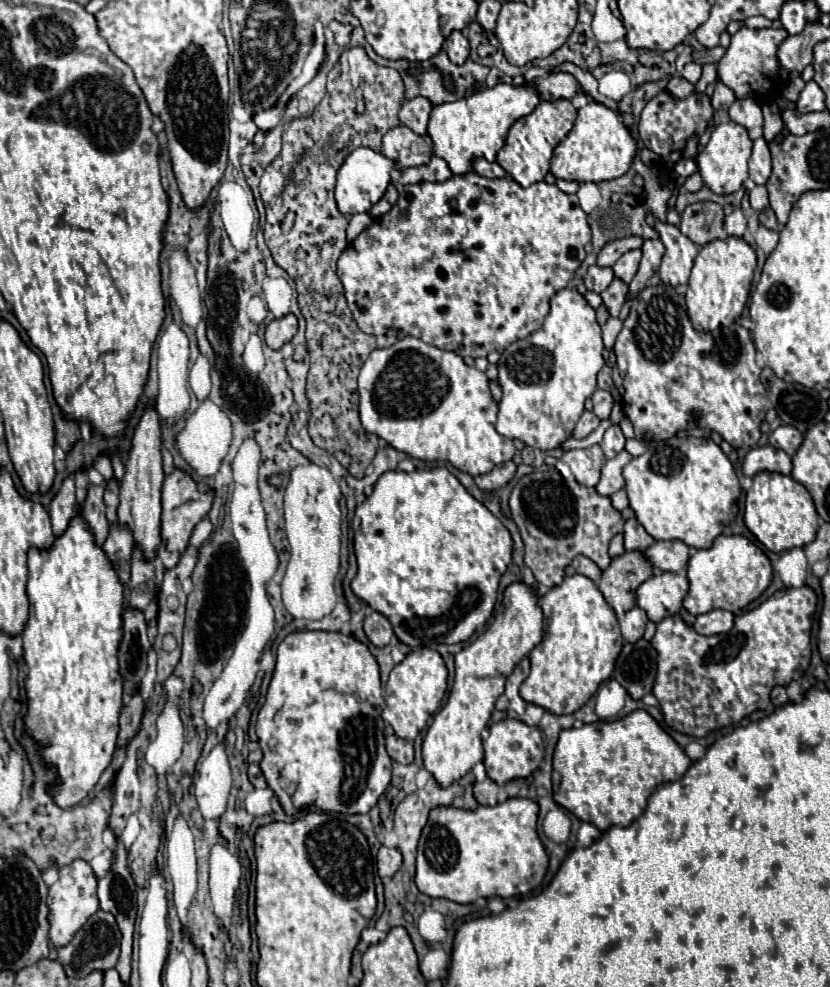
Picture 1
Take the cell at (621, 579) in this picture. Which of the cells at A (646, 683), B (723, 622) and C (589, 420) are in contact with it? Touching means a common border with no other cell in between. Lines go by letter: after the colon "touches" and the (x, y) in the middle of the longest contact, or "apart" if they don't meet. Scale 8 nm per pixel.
A: apart
B: apart
C: apart

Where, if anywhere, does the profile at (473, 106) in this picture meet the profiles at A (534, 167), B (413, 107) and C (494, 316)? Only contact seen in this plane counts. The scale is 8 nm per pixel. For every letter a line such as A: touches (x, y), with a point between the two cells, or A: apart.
A: touches (510, 127)
B: touches (428, 119)
C: touches (462, 175)

